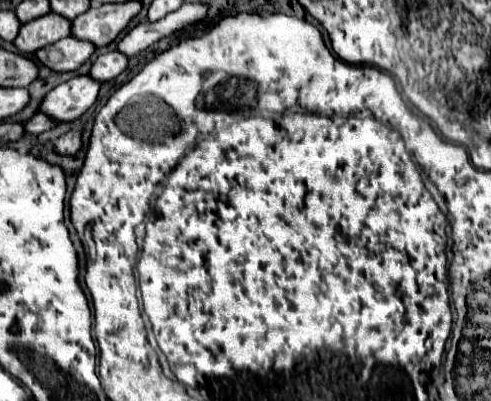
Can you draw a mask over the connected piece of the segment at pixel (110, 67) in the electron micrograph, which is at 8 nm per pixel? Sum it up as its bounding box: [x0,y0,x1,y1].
[90,50,128,82]

